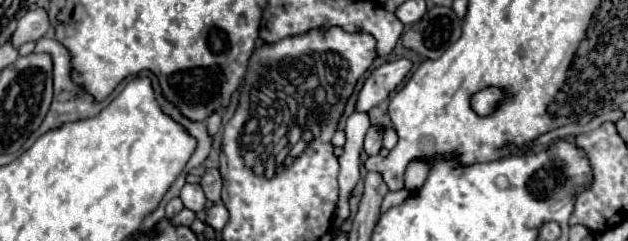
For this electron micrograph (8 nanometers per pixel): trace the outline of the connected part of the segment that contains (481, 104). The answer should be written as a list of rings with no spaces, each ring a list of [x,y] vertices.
[[[485,87],[473,95],[471,107],[477,115],[487,117],[493,111],[497,111],[497,107],[503,103],[503,99],[505,99],[505,91],[501,87]]]

